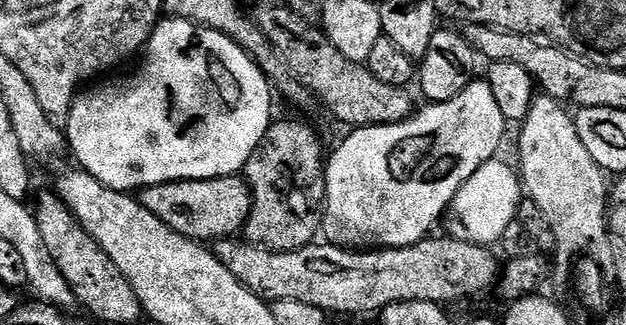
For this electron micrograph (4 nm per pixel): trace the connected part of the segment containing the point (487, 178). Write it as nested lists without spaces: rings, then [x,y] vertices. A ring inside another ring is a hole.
[[[493,160],[482,164],[456,194],[450,207],[458,221],[464,225],[463,233],[477,244],[499,243],[502,232],[517,221],[522,201],[522,182],[517,171],[506,163]],[[521,194],[521,195],[520,195]],[[468,233],[468,234],[467,234]]]

